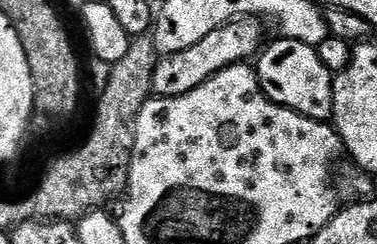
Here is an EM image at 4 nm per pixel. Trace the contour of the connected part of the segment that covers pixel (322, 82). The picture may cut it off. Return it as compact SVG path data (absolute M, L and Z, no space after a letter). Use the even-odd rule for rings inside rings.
M278 37L276 41L270 46L268 43L255 62L257 85L261 87L262 94L275 104L291 108L296 114L317 122L329 122L333 117L334 75L319 60L317 47L290 38Z

